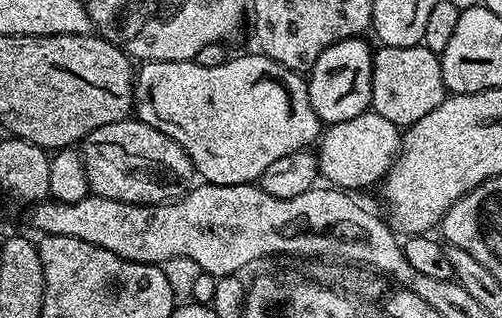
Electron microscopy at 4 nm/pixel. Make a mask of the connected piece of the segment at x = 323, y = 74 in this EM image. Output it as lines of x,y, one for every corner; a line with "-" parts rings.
346,37
320,51
320,59
316,59
314,66
308,70
306,86
312,99
312,111
316,111
323,126
344,123
344,119
356,119
356,115
370,109
373,62
372,45
362,37

